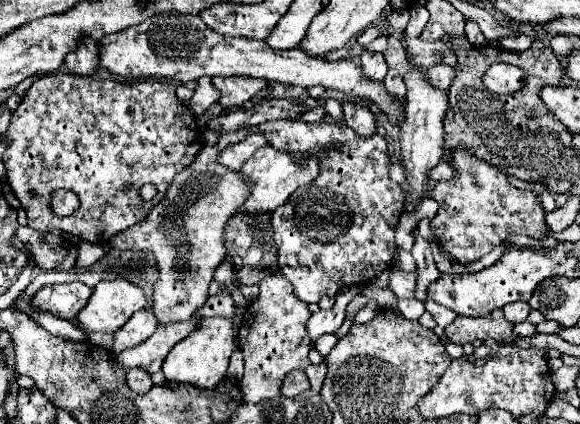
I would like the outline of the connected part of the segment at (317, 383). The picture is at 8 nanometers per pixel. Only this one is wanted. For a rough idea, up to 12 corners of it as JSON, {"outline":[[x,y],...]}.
{"outline":[[325,362],[307,366],[311,390],[319,392],[327,374]]}

